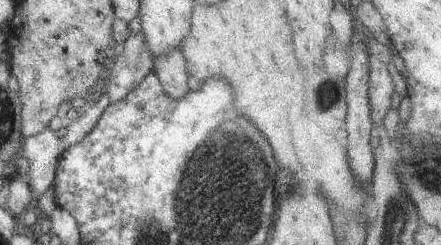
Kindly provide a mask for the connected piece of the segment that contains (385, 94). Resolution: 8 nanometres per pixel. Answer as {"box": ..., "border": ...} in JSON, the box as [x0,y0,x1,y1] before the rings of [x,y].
{"box":[371,55,395,123],"border":[[[371,55],[371,103],[373,107],[372,115],[375,123],[383,123],[387,115],[393,109],[393,97],[395,97],[395,79],[385,65],[385,61],[379,59],[377,55]]]}

